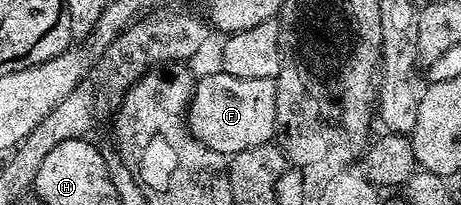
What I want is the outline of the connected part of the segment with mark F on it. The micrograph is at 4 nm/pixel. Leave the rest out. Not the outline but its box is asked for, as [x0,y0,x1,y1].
[188,70,279,158]

